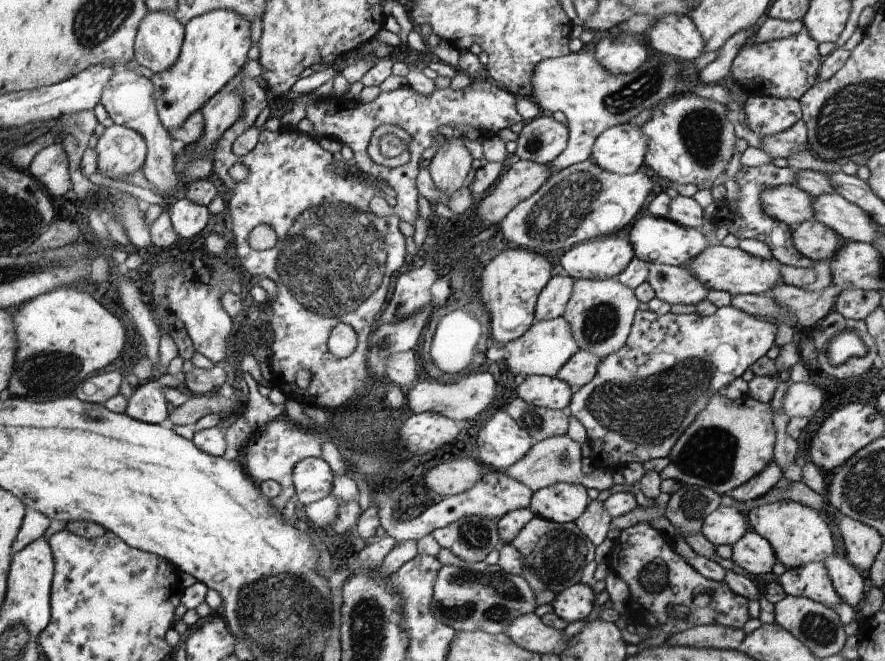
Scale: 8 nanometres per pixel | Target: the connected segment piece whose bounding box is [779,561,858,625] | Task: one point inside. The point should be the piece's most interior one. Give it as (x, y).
(812, 581)

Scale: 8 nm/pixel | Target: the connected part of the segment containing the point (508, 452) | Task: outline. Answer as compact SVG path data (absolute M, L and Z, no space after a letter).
M498 410L490 414L480 428L479 461L504 472L516 461L522 460L534 444L529 432L507 411Z

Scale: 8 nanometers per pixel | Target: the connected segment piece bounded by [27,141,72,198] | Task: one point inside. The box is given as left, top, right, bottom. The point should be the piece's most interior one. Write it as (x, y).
(50, 165)

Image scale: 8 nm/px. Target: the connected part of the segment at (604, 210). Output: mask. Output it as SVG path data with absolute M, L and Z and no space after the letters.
M590 160L582 161L550 175L538 191L515 206L500 222L502 236L504 236L504 242L512 249L537 250L540 254L568 250L588 239L614 235L624 226L628 226L644 206L650 192L652 192L652 180L642 172L619 175L604 170Z

